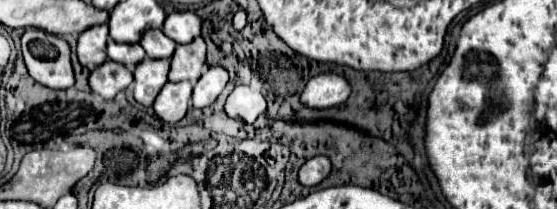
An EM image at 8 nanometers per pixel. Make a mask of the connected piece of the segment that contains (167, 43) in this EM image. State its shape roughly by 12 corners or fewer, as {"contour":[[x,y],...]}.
{"contour":[[146,31],[140,45],[154,59],[170,59],[176,43],[162,31]]}

